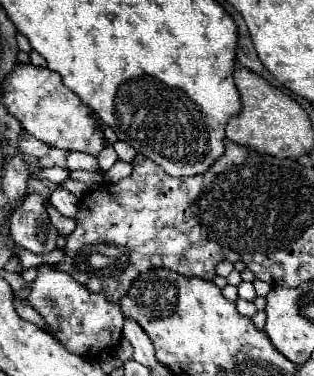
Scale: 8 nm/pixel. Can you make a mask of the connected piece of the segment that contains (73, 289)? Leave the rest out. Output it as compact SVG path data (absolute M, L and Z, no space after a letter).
M39 265L37 279L33 283L33 291L29 295L29 303L43 315L49 323L53 337L59 339L67 351L89 357L97 355L103 349L115 347L121 339L123 317L117 303L107 301L103 295L87 291L83 285L73 281L69 275L55 271L51 265Z

